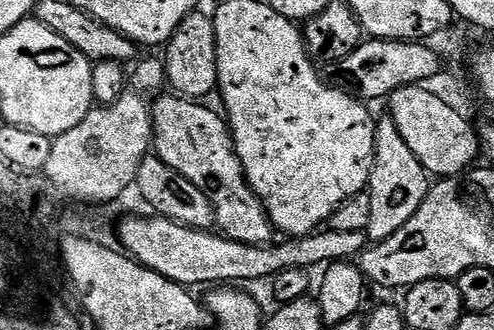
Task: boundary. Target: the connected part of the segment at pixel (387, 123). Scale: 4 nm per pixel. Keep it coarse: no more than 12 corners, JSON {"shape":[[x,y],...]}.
{"shape":[[389,116],[368,187],[377,244],[400,232],[432,182]]}

